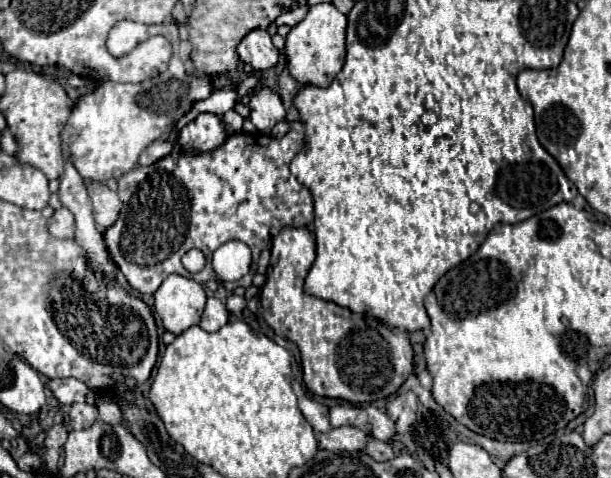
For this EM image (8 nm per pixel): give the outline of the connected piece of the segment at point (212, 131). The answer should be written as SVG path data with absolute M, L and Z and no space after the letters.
M201 113L195 121L191 121L189 125L185 125L179 133L177 139L177 147L183 153L189 155L199 155L205 151L213 151L219 145L223 145L227 139L223 125L221 125L221 117L211 115L211 113Z

